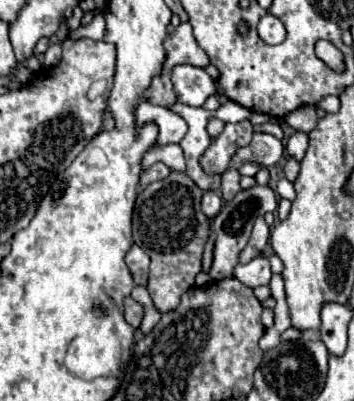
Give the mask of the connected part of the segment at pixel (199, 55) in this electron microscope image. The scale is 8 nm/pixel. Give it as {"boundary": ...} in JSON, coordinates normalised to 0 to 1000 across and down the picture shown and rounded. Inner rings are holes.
{"boundary":[[[511,55],[466,100],[466,125],[472,125],[472,150],[466,150],[466,175],[494,170],[500,160],[540,160],[579,170],[590,165],[590,140],[562,120],[551,90],[540,85],[540,60]]]}

